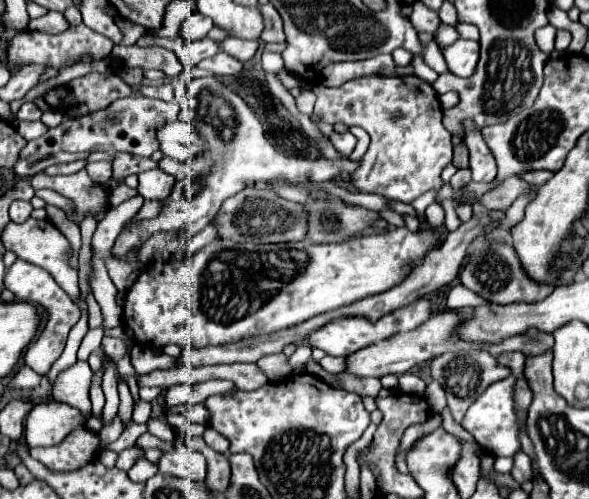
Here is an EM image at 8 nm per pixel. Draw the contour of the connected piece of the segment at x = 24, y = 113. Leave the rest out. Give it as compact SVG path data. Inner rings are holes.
M24 102L16 114L16 120L40 120L42 110L34 102Z

